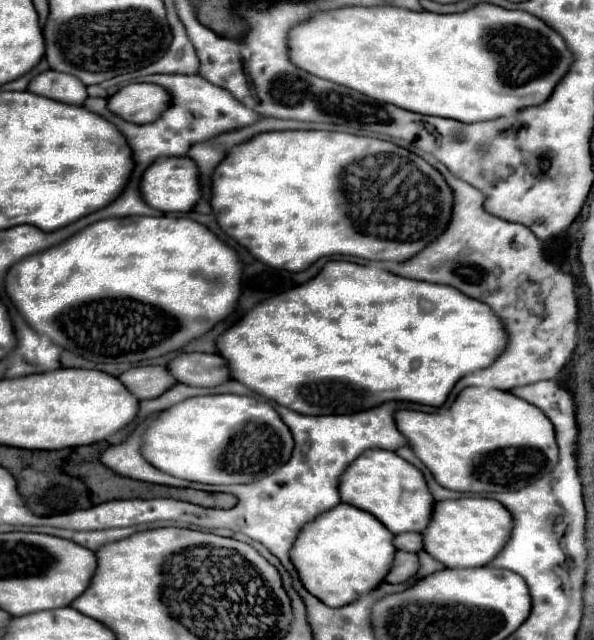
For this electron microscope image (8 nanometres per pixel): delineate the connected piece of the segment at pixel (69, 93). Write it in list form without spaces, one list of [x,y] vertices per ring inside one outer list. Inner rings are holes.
[[[46,70],[38,76],[34,76],[28,84],[28,92],[46,96],[46,98],[52,98],[58,102],[66,102],[66,104],[76,104],[76,106],[80,106],[88,98],[86,86],[82,86],[82,82],[78,82],[78,78],[56,72],[56,70]]]

